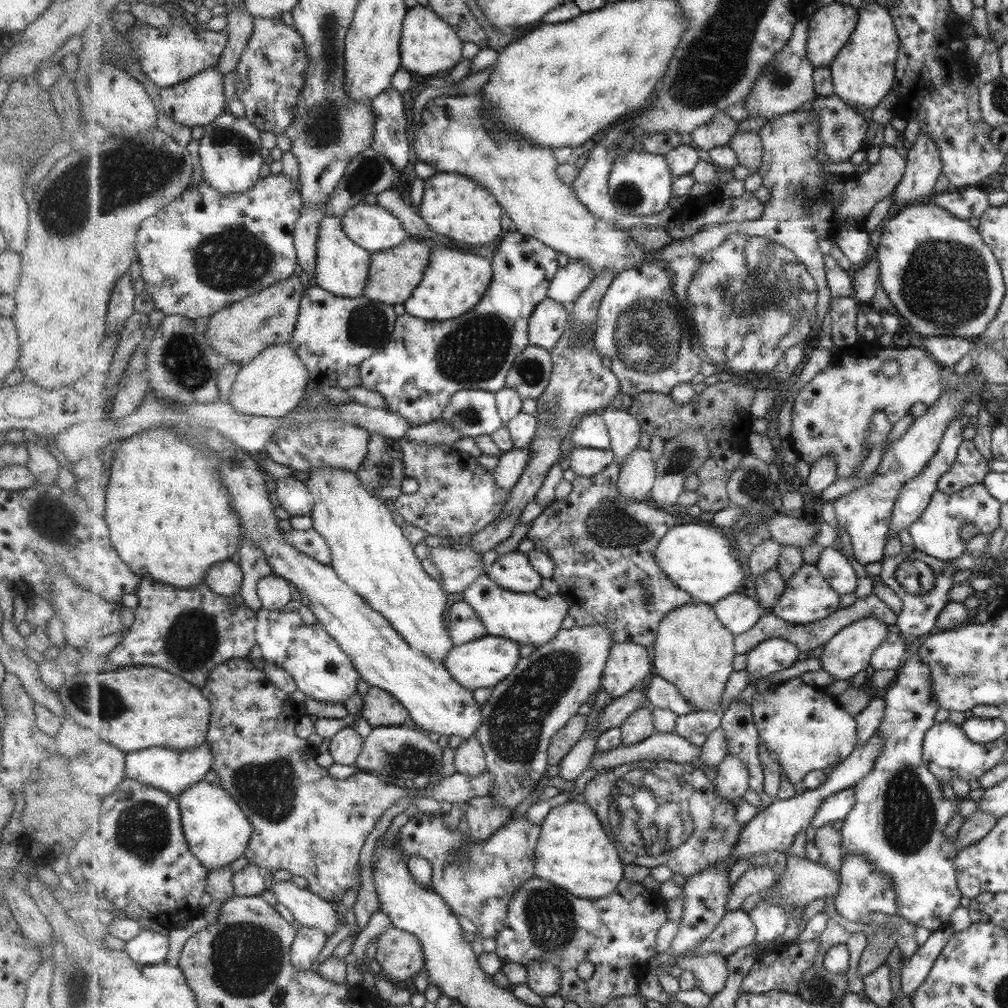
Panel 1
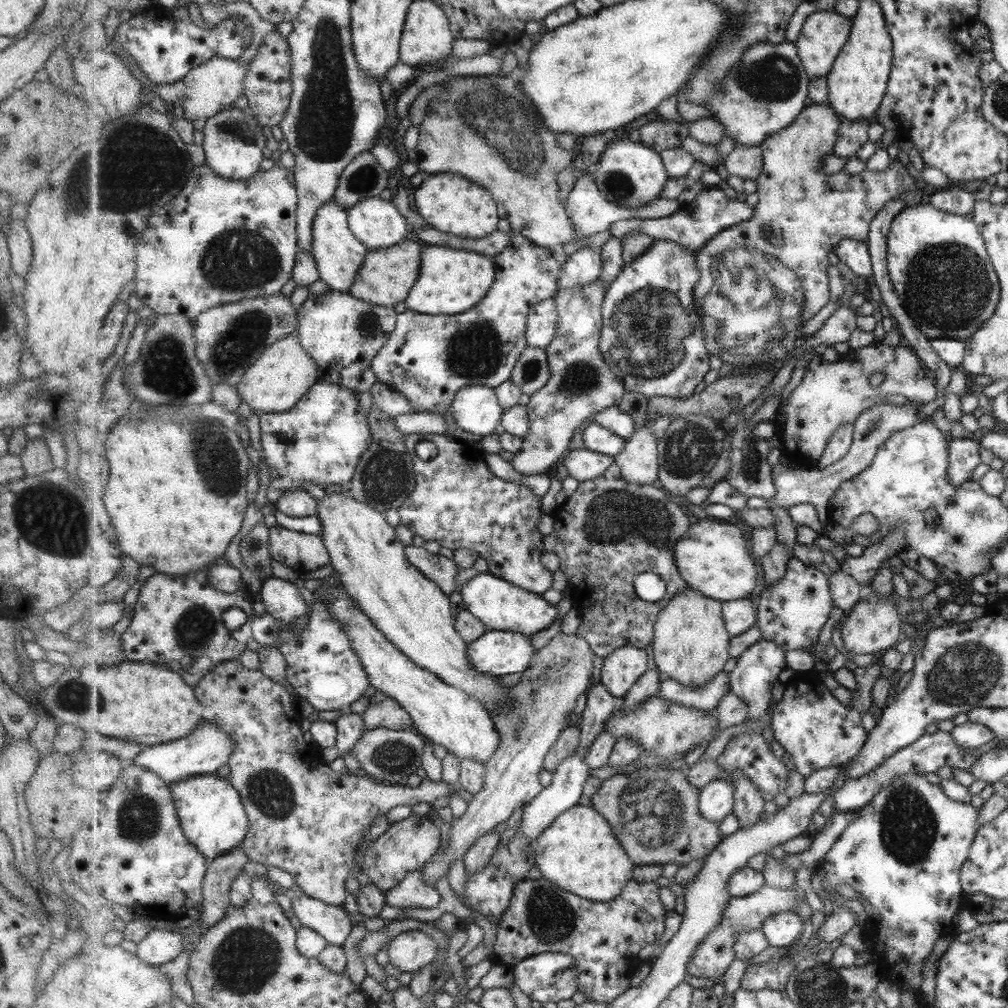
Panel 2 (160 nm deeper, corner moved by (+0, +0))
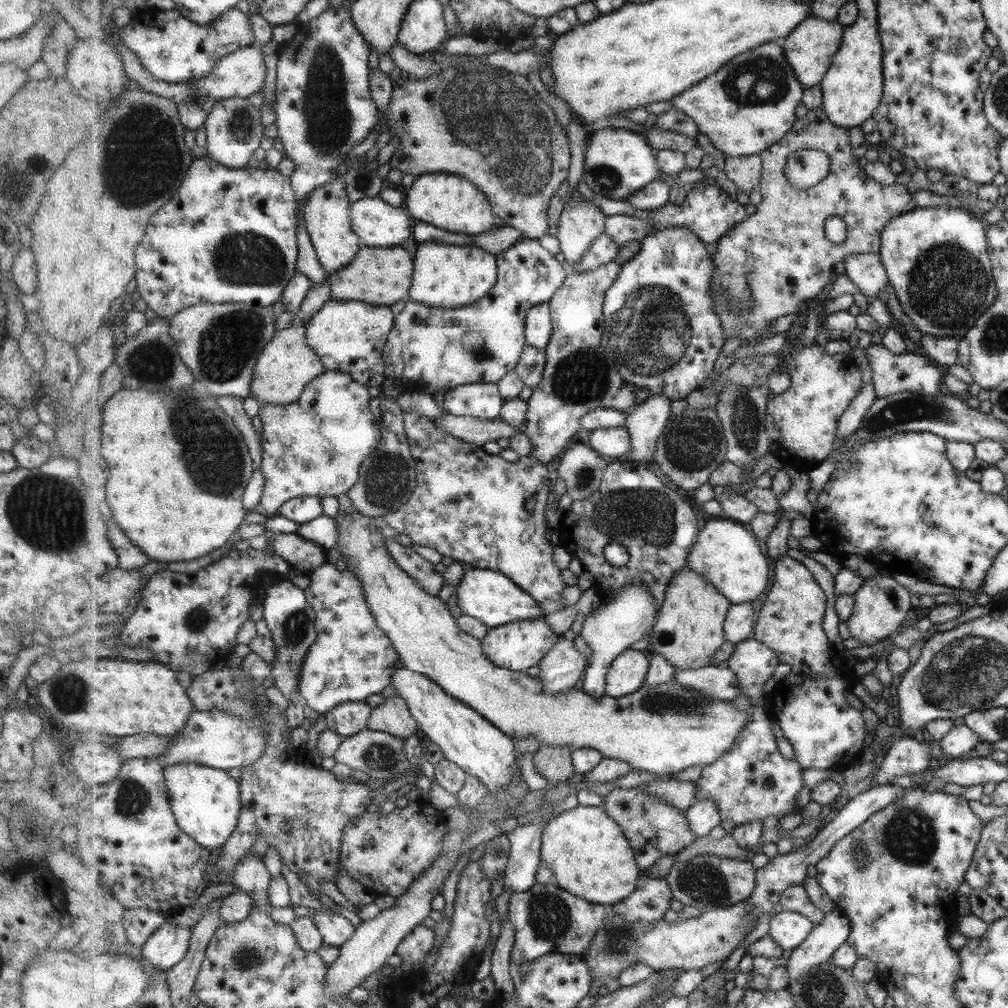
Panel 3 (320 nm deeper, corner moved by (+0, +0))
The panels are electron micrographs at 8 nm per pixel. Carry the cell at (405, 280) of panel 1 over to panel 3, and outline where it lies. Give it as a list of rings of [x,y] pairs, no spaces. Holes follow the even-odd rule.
[[[363,246],[358,257],[349,263],[345,268],[338,270],[326,278],[330,289],[330,299],[363,301],[375,306],[391,306],[399,300],[410,300],[413,284],[413,264],[415,256],[403,246],[390,248],[377,248]]]

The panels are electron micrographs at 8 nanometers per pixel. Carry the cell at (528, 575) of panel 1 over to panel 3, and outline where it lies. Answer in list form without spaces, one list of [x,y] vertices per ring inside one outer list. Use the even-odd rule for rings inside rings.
[[[409,411],[405,414],[404,423],[412,455],[416,460],[418,485],[413,491],[410,502],[397,511],[386,514],[384,516],[384,522],[392,527],[396,531],[396,534],[405,533],[414,544],[434,548],[441,556],[449,556],[454,561],[471,563],[475,567],[501,571],[503,574],[508,575],[517,583],[517,586],[520,586],[527,594],[532,595],[540,604],[542,610],[544,610],[545,616],[564,608],[563,604],[561,604],[561,598],[563,598],[563,592],[565,592],[565,588],[567,588],[568,585],[567,582],[563,580],[563,576],[561,576],[562,568],[554,559],[554,552],[556,552],[557,546],[551,544],[551,536],[553,536],[554,529],[552,529],[548,523],[548,505],[552,502],[552,489],[551,478],[549,478],[549,470],[547,470],[546,464],[541,463],[538,458],[533,456],[522,456],[517,461],[508,462],[505,458],[501,458],[500,455],[485,452],[486,446],[470,443],[452,435],[448,430],[440,427],[431,417],[420,415],[417,411]]]

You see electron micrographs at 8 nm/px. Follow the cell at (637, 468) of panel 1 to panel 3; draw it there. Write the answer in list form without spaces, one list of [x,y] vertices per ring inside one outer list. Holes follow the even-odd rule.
[[[668,394],[650,395],[643,403],[636,405],[632,413],[626,416],[626,427],[632,438],[632,448],[626,453],[624,458],[645,463],[650,467],[655,467],[654,454],[657,450],[657,443],[661,433],[667,426],[671,415],[671,399]]]

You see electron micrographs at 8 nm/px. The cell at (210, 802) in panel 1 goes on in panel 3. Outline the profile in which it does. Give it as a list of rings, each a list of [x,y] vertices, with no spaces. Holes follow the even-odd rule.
[[[195,762],[167,766],[164,772],[173,812],[185,834],[210,851],[227,844],[227,840],[237,830],[244,806],[240,782],[233,780],[225,770]]]

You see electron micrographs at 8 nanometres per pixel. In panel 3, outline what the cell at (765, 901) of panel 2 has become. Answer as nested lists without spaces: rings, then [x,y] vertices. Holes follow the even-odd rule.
[[[746,900],[737,906],[709,910],[698,917],[679,919],[673,924],[665,919],[646,925],[630,923],[621,917],[609,919],[597,929],[583,956],[592,972],[593,990],[602,993],[607,979],[618,979],[621,972],[639,962],[650,966],[653,971],[663,972],[670,968],[700,970],[707,964],[725,960],[745,940],[745,935],[753,929],[757,919],[758,916],[748,914]]]

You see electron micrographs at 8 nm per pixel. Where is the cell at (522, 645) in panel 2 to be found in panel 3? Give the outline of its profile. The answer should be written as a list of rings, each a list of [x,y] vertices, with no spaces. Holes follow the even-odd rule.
[[[539,617],[490,629],[488,636],[482,642],[485,654],[497,666],[514,671],[525,671],[527,668],[539,666],[549,651],[562,641],[562,637],[562,635],[557,634],[556,630],[553,630],[547,619]]]

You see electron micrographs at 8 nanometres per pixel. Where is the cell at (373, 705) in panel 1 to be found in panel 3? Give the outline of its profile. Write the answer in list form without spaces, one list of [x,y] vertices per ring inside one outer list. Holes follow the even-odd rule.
[[[398,694],[385,698],[374,708],[367,729],[388,733],[405,740],[414,735],[421,735],[419,722],[413,718],[405,698],[401,698]]]

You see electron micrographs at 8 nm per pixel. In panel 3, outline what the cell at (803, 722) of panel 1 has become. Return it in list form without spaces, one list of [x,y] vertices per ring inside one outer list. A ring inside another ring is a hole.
[[[783,555],[775,561],[774,572],[774,585],[759,613],[753,636],[776,652],[779,663],[790,666],[790,674],[769,696],[770,714],[779,722],[784,737],[793,746],[794,759],[803,768],[833,769],[837,773],[843,773],[860,763],[870,731],[863,710],[855,710],[845,696],[845,692],[852,692],[854,685],[859,683],[855,663],[851,657],[843,656],[842,650],[837,650],[837,646],[833,645],[833,638],[827,638],[827,634],[823,632],[823,616],[829,598],[813,578],[809,568],[799,560]]]

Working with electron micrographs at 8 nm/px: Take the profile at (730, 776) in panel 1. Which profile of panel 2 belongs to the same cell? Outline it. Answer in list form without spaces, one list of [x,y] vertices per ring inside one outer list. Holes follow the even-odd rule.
[[[713,781],[700,792],[700,811],[709,822],[720,825],[734,811],[735,784]]]

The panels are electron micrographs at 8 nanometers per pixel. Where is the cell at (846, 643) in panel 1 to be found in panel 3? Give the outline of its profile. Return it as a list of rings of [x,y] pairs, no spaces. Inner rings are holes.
[[[877,574],[872,578],[868,578],[856,592],[854,596],[855,606],[852,617],[848,620],[847,625],[851,638],[856,638],[860,642],[867,645],[872,645],[878,642],[878,640],[893,637],[895,630],[897,630],[899,624],[902,624],[901,620],[905,618],[907,610],[911,608],[911,596],[907,594],[906,588],[901,588],[893,577],[887,574]]]

